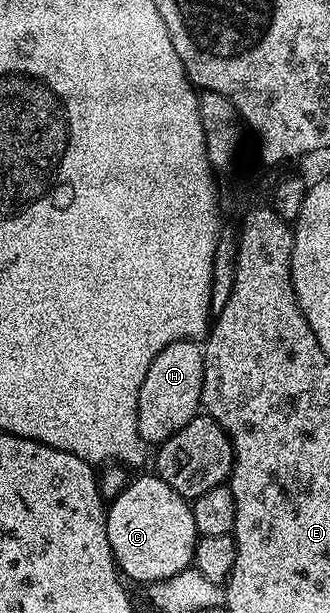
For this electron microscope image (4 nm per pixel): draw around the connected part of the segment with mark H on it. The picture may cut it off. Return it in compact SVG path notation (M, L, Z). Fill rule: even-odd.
M195 340L176 341L164 348L156 361L152 361L144 385L140 385L138 428L143 441L148 445L161 445L165 439L184 429L184 425L199 414L203 385L204 351Z

